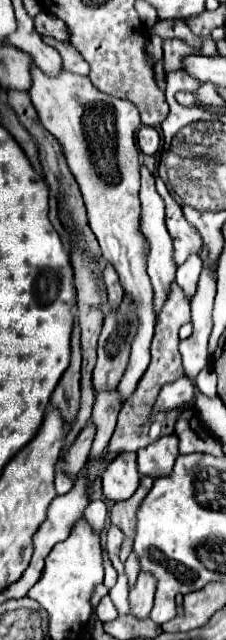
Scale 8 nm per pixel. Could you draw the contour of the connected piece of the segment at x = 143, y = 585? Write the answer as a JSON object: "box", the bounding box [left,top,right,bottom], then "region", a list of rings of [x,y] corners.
{"box":[129,572,155,618],"region":[[[139,572],[135,586],[131,586],[129,600],[131,600],[131,614],[137,618],[147,618],[153,608],[153,594],[155,594],[155,576],[151,572]]]}

